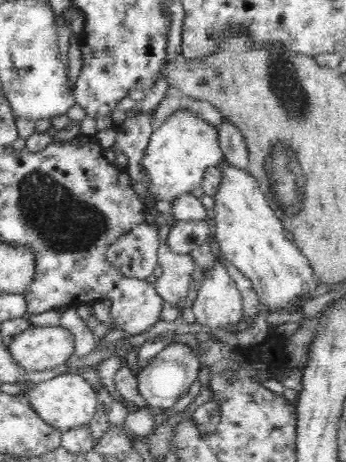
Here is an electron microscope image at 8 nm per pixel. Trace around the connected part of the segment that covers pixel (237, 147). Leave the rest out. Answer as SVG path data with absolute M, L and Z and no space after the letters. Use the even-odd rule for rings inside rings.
M227 120L217 129L219 129L221 149L225 151L228 164L249 173L249 147L247 147L243 133Z

